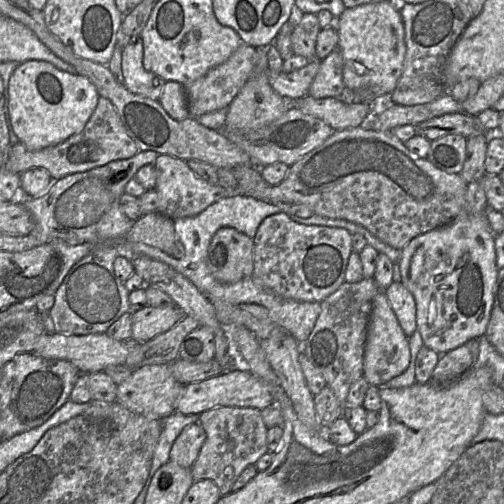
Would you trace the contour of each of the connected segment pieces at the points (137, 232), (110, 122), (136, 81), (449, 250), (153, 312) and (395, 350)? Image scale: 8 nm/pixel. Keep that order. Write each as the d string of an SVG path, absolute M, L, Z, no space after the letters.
M156 211L134 220L127 239L153 246L175 258L180 259L185 254L180 241L175 241L173 220Z
M99 97L95 110L83 129L59 144L41 150L29 150L22 143L10 147L4 167L16 174L31 168L45 169L53 180L69 174L85 172L103 166L111 161L128 159L138 152L134 141L127 134L112 103Z
M140 39L122 48L123 85L130 92L158 100L165 80L143 68L143 45Z
M482 182L467 184L466 204L451 223L413 238L400 253L401 283L413 295L423 344L439 355L485 335L494 302L498 268L495 234L486 214Z
M175 304L158 307L148 305L131 313L131 339L136 342L145 342L166 332L184 316Z
M384 293L375 296L368 323L367 338L364 349L363 378L372 386L381 386L392 378L406 371L410 362L408 337L399 322Z

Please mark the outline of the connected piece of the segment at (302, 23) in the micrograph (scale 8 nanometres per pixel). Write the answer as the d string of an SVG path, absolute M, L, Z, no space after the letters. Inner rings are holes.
M296 13L295 27L291 36L293 54L309 60L316 59L316 41L321 30L318 18L313 13Z

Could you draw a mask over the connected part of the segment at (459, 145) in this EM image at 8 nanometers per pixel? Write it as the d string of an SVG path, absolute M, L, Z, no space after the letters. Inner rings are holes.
M449 134L431 142L427 159L450 174L462 171L466 159L467 138Z

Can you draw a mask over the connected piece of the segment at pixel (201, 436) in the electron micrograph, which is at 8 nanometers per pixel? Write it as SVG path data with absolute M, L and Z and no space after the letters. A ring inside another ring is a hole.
M199 423L186 426L171 447L169 461L183 468L191 468L205 439L206 432Z

